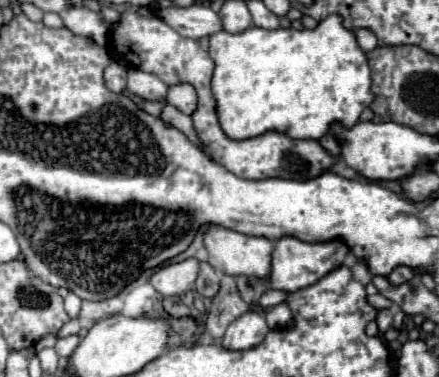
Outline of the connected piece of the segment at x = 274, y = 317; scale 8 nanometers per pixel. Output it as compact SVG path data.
M280 303L276 307L266 307L264 317L266 317L266 323L268 323L270 329L284 329L292 319L290 309L288 309L286 303Z

